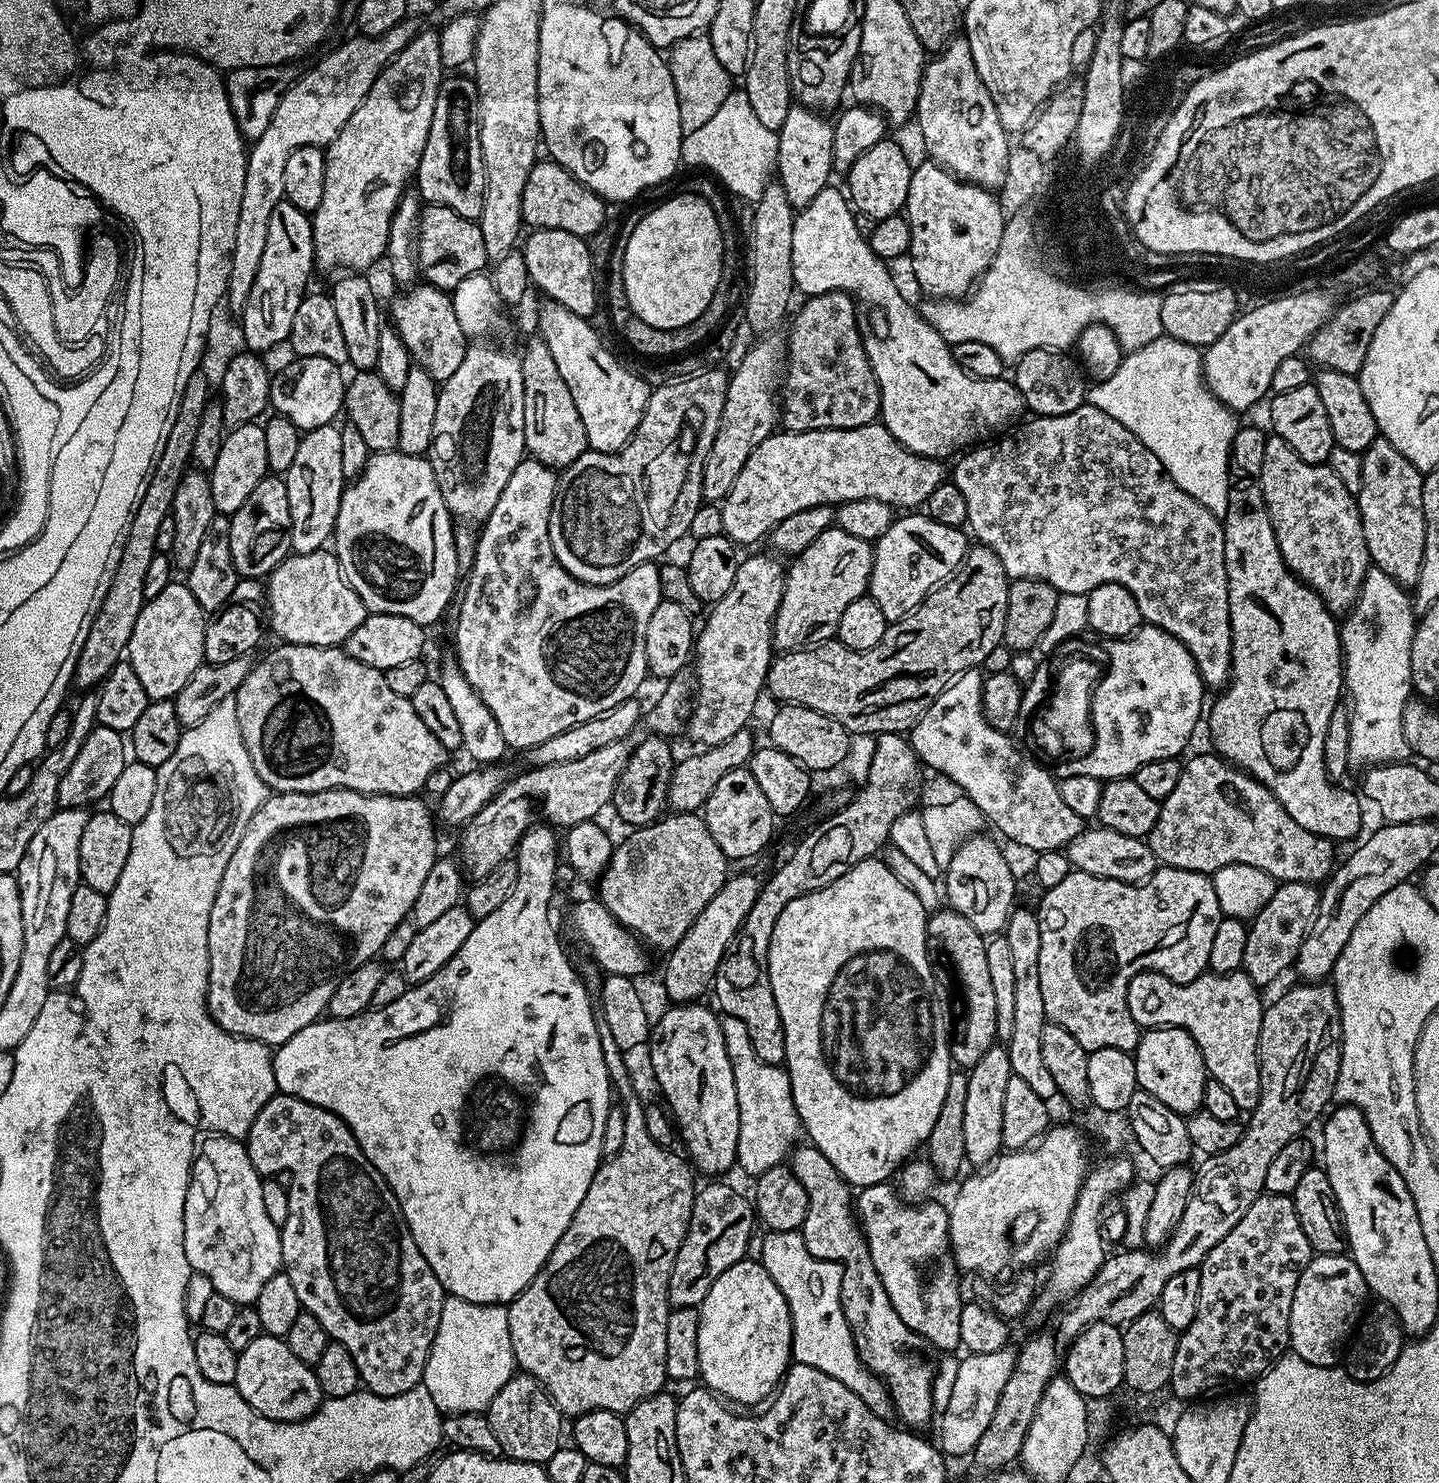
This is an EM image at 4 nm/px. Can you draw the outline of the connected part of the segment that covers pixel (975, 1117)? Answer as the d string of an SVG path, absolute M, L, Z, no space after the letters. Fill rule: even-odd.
M994 1046L978 1058L978 1062L968 1072L966 1086L966 1115L965 1115L965 1159L978 1166L989 1165L1001 1151L1002 1132L1002 1101L1006 1098L1006 1086L1012 1077L1010 1054L1007 1047Z

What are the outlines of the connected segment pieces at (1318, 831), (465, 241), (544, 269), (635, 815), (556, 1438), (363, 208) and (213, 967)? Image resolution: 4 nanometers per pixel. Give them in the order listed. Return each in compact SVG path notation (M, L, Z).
M1237 427L1228 455L1228 505L1222 518L1232 631L1232 679L1217 695L1220 697L1213 704L1211 701L1206 724L1208 720L1215 755L1262 782L1302 830L1333 842L1355 841L1364 820L1361 797L1333 782L1324 765L1326 726L1330 726L1330 714L1341 703L1340 692L1342 696L1346 684L1340 628L1337 617L1324 605L1320 595L1288 569L1278 550L1278 538L1260 485L1262 454L1266 454L1266 432L1260 428Z
M435 206L429 207L420 217L416 259L420 262L423 279L433 288L445 290L456 288L458 282L462 282L462 278L483 273L484 264L489 263L486 242L482 242L482 230L479 223L454 214L454 210L449 208Z
M545 228L529 231L527 236L523 241L525 244L522 244L522 251L531 283L536 288L540 287L547 299L566 306L566 310L574 310L576 316L595 317L597 269L591 260L588 240L566 230Z
M645 735L645 740L633 747L630 758L626 762L626 766L622 770L622 774L616 783L616 789L612 795L611 811L616 811L616 816L624 824L632 824L633 829L644 827L645 824L655 824L661 819L666 812L666 797L668 795L668 787L672 781L672 769L674 767L674 759L672 760L672 748L667 739L663 736Z
M514 1374L486 1409L490 1430L498 1438L501 1453L507 1459L527 1464L545 1465L554 1450L562 1447L560 1440L560 1420L562 1413L556 1403L548 1397L547 1390L534 1377L527 1374Z
M417 31L415 38L384 67L382 74L378 74L374 86L370 86L370 94L366 94L366 98L362 98L362 106L358 106L358 110L354 110L354 114L350 114L350 120L342 126L341 132L327 146L324 154L326 158L326 182L322 186L322 202L318 205L318 210L311 213L314 254L316 255L315 267L319 271L320 268L324 272L332 272L335 268L344 268L340 270L347 270L352 274L364 274L369 271L367 268L372 268L379 260L381 263L385 259L388 251L388 235L390 234L391 220L394 218L400 197L403 196L409 187L410 181L415 177L422 154L426 150L426 138L430 134L430 122L434 118L434 106L438 102L440 81L445 79L445 76L446 69L442 63L442 46L440 45L439 31Z
M345 788L322 790L321 792L282 792L269 795L264 805L254 814L254 818L250 818L250 826L246 826L246 834L242 834L242 842L238 842L238 850L234 850L230 862L226 862L222 882L218 886L218 894L214 898L214 906L210 906L210 918L208 919L208 1013L212 1015L218 1026L222 1026L222 1030L226 1030L231 1036L238 1036L242 1040L260 1040L269 1046L284 1044L290 1038L294 1038L294 1034L298 1034L298 1030L302 1030L321 1019L325 1015L334 990L338 990L338 984L342 982L342 978L346 978L346 974L350 974L355 968L365 964L367 960L373 959L383 949L386 938L390 938L390 930L394 930L394 926L398 926L404 920L409 919L414 906L414 898L418 898L418 890L422 890L422 882L426 882L426 874L430 874L430 866L434 866L434 862L438 858L438 852L436 852L436 828L438 829L438 824L434 819L433 809L427 808L420 799L419 795L367 796L365 792L355 792Z

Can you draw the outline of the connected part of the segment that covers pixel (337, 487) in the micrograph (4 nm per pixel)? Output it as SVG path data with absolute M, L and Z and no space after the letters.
M335 423L318 426L300 437L298 454L286 474L290 498L290 542L295 554L319 552L333 539L340 499L346 487L342 434Z

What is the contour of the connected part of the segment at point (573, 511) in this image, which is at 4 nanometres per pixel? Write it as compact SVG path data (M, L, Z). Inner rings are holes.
M723 367L709 368L706 372L699 372L697 376L685 376L683 380L673 380L670 384L661 384L651 389L648 397L648 405L642 414L642 422L638 422L638 430L633 434L621 452L583 452L571 466L559 473L556 486L554 506L550 510L548 525L550 526L550 546L554 546L554 554L558 563L565 568L574 578L578 578L584 584L609 584L618 578L622 578L634 566L655 561L655 556L660 556L675 540L689 535L688 527L694 522L694 514L700 508L704 500L702 490L702 474L704 463L710 454L710 446L718 434L718 426L722 418L722 406L726 402L726 390L728 389L727 371Z

